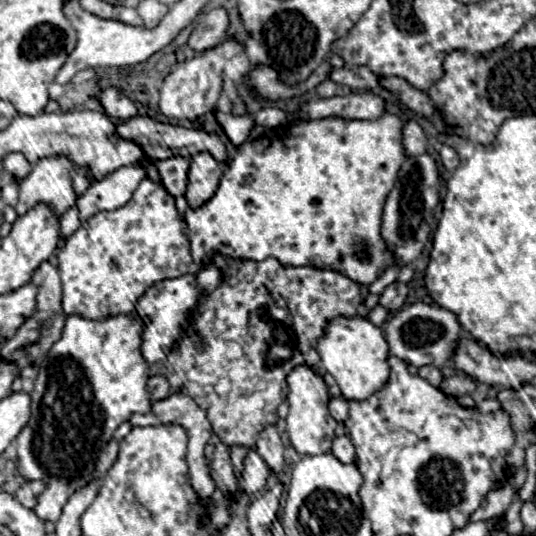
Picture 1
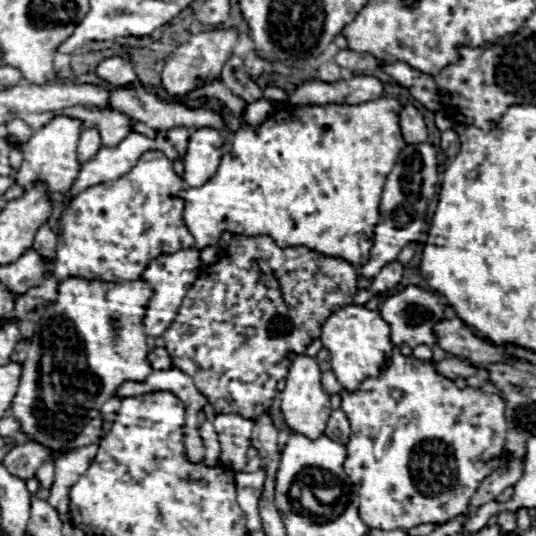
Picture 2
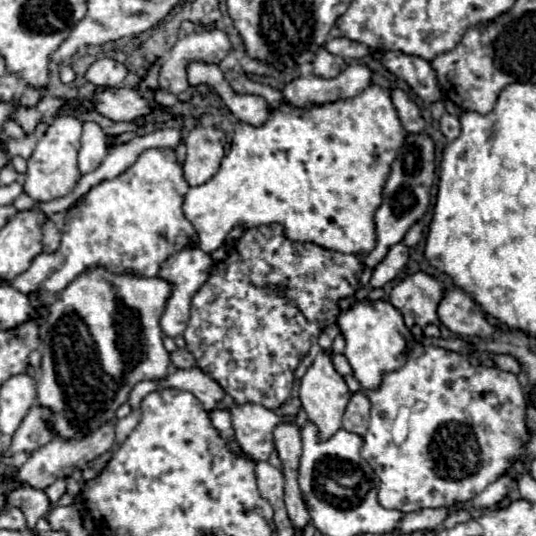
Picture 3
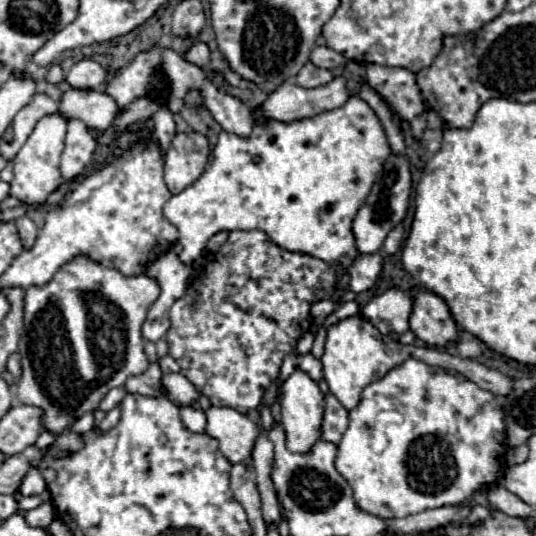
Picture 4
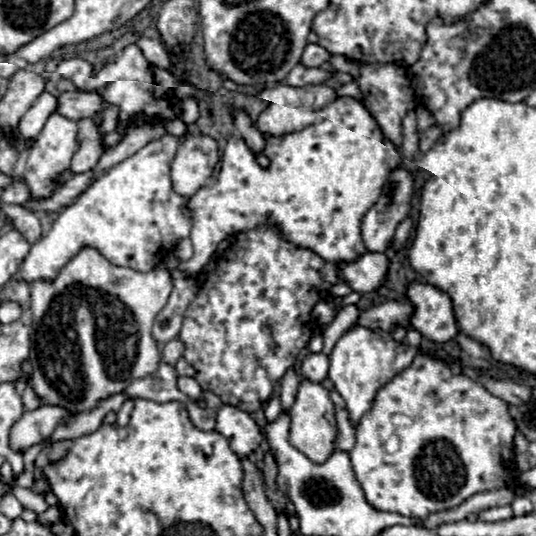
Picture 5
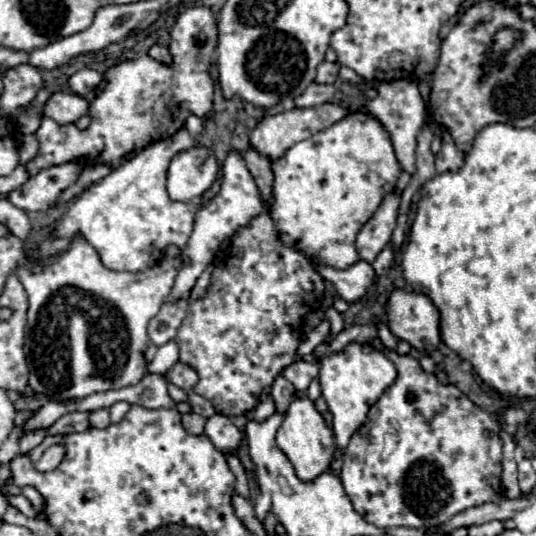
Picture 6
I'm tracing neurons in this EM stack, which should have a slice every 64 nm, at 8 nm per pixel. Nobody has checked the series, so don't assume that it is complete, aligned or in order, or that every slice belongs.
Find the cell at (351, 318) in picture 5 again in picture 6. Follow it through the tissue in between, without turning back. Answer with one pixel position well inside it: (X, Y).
(338, 325)

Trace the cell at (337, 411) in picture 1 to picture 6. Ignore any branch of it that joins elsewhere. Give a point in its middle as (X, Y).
(301, 374)

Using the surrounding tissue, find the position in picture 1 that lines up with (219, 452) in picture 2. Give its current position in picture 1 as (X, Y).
(227, 477)

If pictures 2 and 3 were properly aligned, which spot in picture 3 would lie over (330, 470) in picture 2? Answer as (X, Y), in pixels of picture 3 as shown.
(351, 459)

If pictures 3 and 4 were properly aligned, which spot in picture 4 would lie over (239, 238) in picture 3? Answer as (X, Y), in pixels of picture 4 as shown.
(219, 245)

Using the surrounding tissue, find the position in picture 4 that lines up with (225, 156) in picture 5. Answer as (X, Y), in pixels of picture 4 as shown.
(217, 154)

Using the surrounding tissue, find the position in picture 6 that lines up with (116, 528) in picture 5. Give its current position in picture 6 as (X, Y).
(102, 534)

